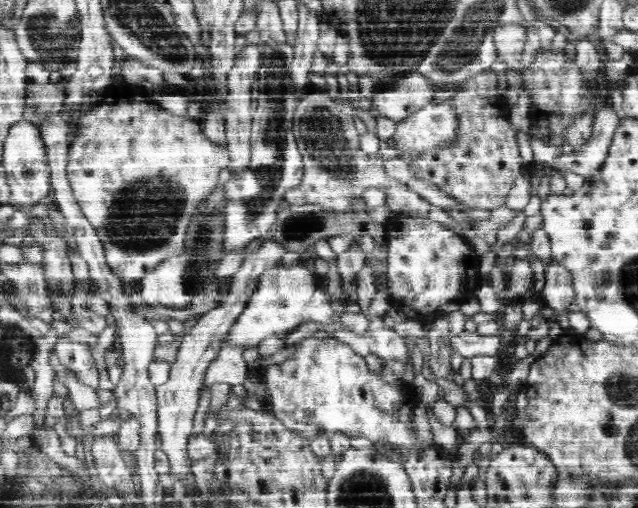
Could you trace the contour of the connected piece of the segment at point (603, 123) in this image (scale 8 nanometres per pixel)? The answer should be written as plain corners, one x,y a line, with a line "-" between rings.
611,106
597,111
588,142
584,142
580,150
557,156
551,164
553,170
563,174
574,172
578,176
590,179
602,170
609,157
610,147
620,121
618,113

